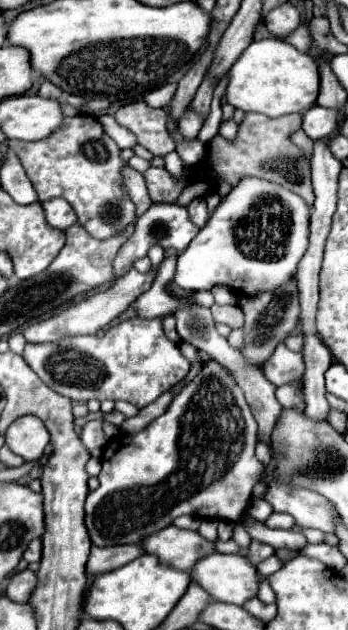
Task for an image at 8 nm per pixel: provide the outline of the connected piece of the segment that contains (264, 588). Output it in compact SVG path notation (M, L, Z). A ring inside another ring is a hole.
M261 577L259 579L259 593L257 597L263 601L263 603L275 603L275 593L271 589L271 583L267 577Z

